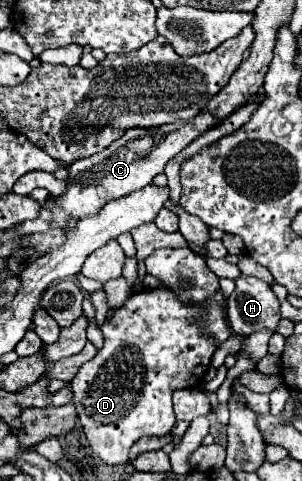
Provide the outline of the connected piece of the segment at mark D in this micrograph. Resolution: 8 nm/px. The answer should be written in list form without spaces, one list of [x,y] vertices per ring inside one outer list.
[[[158,285],[154,289],[132,293],[124,301],[124,305],[118,307],[112,317],[104,321],[104,347],[72,379],[72,401],[78,411],[78,419],[82,423],[90,447],[104,463],[128,463],[128,451],[140,437],[160,437],[172,431],[176,423],[176,415],[172,409],[172,393],[176,389],[188,389],[202,383],[204,373],[208,371],[208,365],[216,351],[216,343],[220,345],[232,335],[226,303],[228,297],[224,297],[222,291],[216,291],[202,305],[194,305],[188,301],[180,301],[174,291],[164,285]]]

